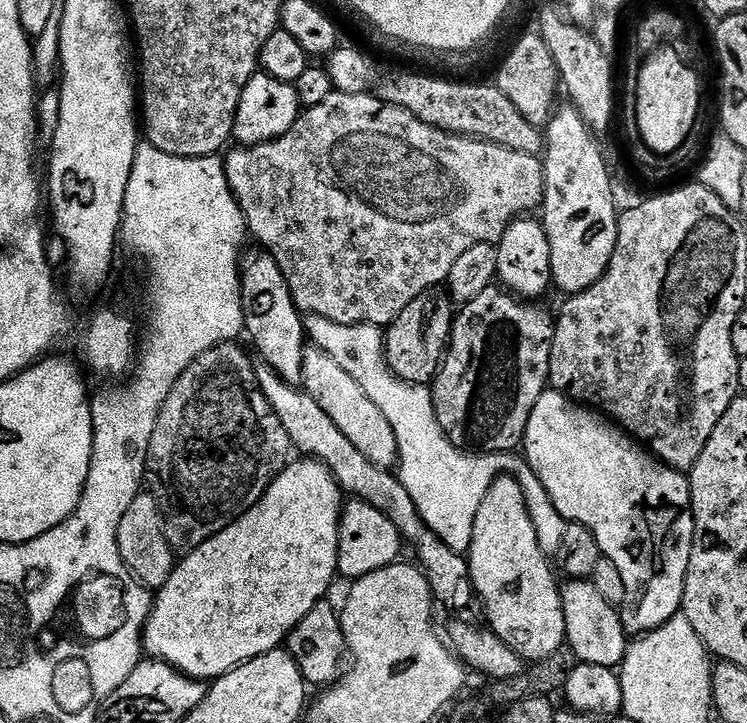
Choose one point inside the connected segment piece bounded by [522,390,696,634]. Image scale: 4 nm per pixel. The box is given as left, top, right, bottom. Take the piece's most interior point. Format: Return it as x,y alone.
639,509

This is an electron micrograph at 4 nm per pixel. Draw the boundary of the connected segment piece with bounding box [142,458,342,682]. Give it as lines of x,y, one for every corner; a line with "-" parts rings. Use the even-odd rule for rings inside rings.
304,458
301,461
300,468
285,467
283,473
276,477
264,497
260,499
259,505
253,508
249,515
240,516
236,519
235,524
228,527
228,531
220,533
215,540
206,541
203,548
197,548
194,554
187,557
188,564
181,563
178,570
173,571
172,579
166,582
166,586
162,586
155,593
152,612
144,624
142,641
143,651
149,657
166,661
167,664
171,664
173,668
177,668
178,671
194,680
205,682
217,680
219,676
233,672
239,664
245,664
248,660
253,660
270,650
281,647
294,630
294,626
298,626
298,622
302,622
302,618
306,618
306,614
310,614
310,610
314,610
314,606
319,600
325,599
329,595
328,587
331,586
332,579
337,579
338,576
342,493
339,484
332,477
332,471
324,467
319,460

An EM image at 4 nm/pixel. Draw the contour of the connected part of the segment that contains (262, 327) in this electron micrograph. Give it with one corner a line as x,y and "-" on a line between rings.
249,251
240,265
244,326
247,335
252,335
253,346
260,351
259,359
274,369
287,384
299,385
302,381
302,362
306,347
304,316
296,307
290,286
276,259
269,252
255,251

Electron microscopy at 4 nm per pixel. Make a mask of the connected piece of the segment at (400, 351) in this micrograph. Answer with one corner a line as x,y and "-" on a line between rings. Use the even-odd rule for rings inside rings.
433,290
418,294
402,314
384,332
384,356
388,359
388,369
399,380
411,384
431,385
435,380
444,353
448,350
448,340
452,337
454,301
447,291

